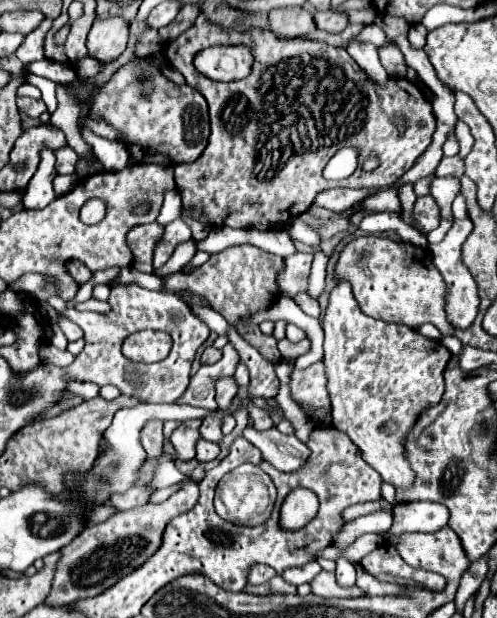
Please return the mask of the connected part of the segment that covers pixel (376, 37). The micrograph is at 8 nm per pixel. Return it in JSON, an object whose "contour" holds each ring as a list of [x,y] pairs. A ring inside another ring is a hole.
{"contour":[[[372,23],[372,25],[364,27],[364,31],[360,35],[356,35],[352,41],[370,41],[370,43],[382,47],[382,45],[386,45],[386,33],[380,29],[380,25]]]}

